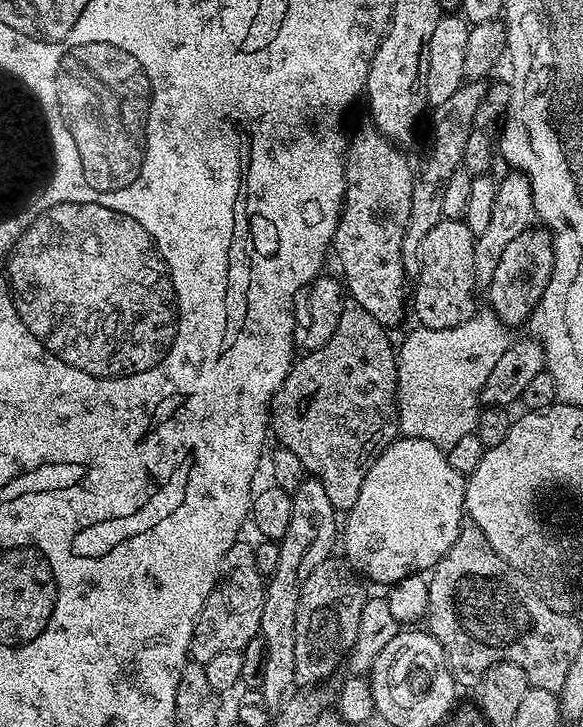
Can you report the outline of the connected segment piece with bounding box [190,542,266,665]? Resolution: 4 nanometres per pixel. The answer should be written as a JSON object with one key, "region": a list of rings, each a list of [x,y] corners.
{"region":[[[236,543],[226,554],[224,564],[232,569],[223,573],[215,590],[206,598],[194,626],[190,656],[197,664],[204,665],[225,650],[243,650],[250,638],[260,635],[266,580],[256,568],[253,545]]]}

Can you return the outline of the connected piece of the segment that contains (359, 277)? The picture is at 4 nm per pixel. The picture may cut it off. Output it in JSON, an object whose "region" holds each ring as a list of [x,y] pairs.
{"region":[[[367,126],[368,128],[360,128],[356,133],[351,133],[350,139],[346,144],[346,159],[344,161],[344,206],[340,209],[340,221],[336,227],[336,233],[332,239],[331,251],[334,256],[340,259],[340,268],[344,271],[343,283],[346,285],[351,299],[358,305],[362,306],[362,310],[367,310],[374,318],[378,318],[378,322],[383,324],[385,328],[392,330],[394,326],[404,316],[404,308],[406,312],[406,296],[404,300],[404,283],[406,277],[404,275],[404,263],[402,262],[402,238],[406,234],[406,222],[410,222],[410,202],[412,201],[412,181],[414,179],[414,164],[404,157],[405,149],[392,143],[391,140],[376,129],[375,126]]]}

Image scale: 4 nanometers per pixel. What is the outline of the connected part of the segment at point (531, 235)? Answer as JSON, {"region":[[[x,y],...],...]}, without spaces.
{"region":[[[543,226],[527,228],[518,238],[506,245],[498,266],[494,269],[494,278],[486,286],[491,311],[496,313],[501,325],[520,324],[532,311],[537,311],[540,299],[552,277],[554,250],[552,233]]]}

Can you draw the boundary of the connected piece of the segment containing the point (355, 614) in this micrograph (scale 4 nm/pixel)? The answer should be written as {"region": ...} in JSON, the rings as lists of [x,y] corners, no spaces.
{"region":[[[329,558],[318,562],[310,578],[306,578],[306,586],[302,586],[302,598],[298,598],[298,626],[294,626],[294,670],[296,679],[301,685],[316,686],[345,663],[348,651],[354,646],[354,638],[358,638],[358,622],[362,622],[362,606],[366,599],[365,585],[347,559]]]}

